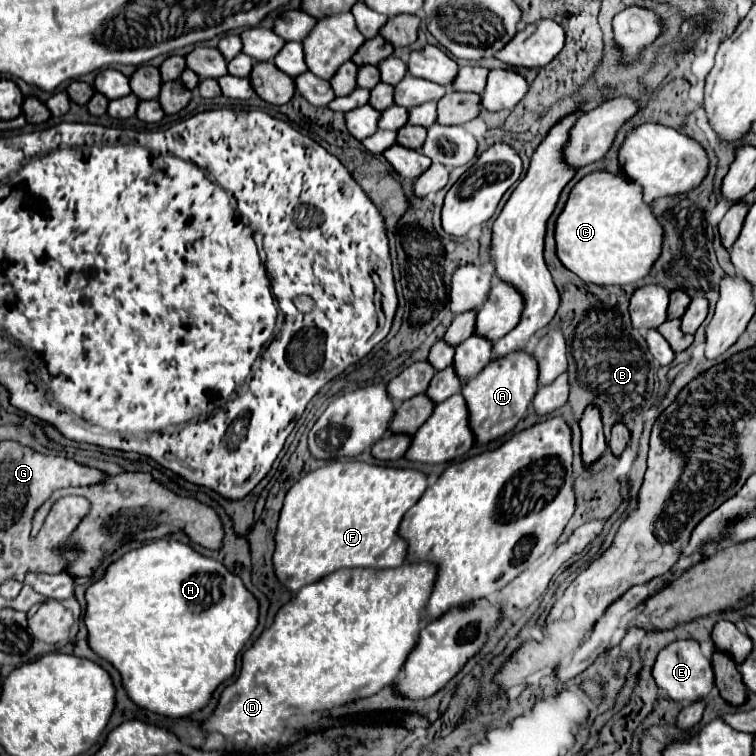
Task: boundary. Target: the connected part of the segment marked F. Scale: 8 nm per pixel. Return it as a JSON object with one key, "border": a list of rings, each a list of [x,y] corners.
{"border":[[[352,459],[332,461],[316,471],[304,475],[290,487],[280,511],[278,529],[274,535],[274,575],[294,595],[304,585],[316,583],[338,569],[396,569],[404,563],[406,543],[398,537],[398,525],[404,513],[422,497],[426,491],[426,475],[414,469],[378,467],[368,463],[356,463]]]}

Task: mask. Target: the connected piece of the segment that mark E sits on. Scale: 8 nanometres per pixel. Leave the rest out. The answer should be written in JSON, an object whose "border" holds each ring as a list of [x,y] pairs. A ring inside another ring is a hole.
{"border":[[[684,639],[684,641],[674,641],[668,647],[664,647],[656,663],[652,667],[652,677],[656,679],[656,685],[664,689],[672,699],[676,701],[696,701],[696,699],[706,699],[708,693],[714,687],[714,671],[712,663],[702,655],[698,641],[694,639]]]}

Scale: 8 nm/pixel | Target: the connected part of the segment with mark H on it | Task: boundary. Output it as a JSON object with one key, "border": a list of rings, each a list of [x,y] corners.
{"border":[[[156,539],[152,543],[146,543],[146,545],[138,547],[138,549],[132,549],[128,553],[124,553],[118,561],[110,563],[106,567],[104,575],[86,589],[84,623],[86,623],[86,629],[88,629],[88,645],[90,645],[90,649],[98,657],[106,659],[108,663],[112,663],[118,669],[118,673],[122,677],[122,685],[124,685],[128,697],[140,709],[146,709],[146,711],[152,711],[152,713],[158,713],[158,715],[164,715],[164,717],[186,717],[186,715],[202,709],[210,701],[212,691],[224,679],[228,679],[234,673],[234,669],[236,669],[234,657],[242,651],[244,643],[250,639],[252,631],[258,625],[258,601],[248,593],[248,589],[244,587],[244,583],[236,575],[232,575],[220,561],[208,559],[208,557],[200,555],[190,545],[184,545],[180,541],[174,541],[174,539]]]}

